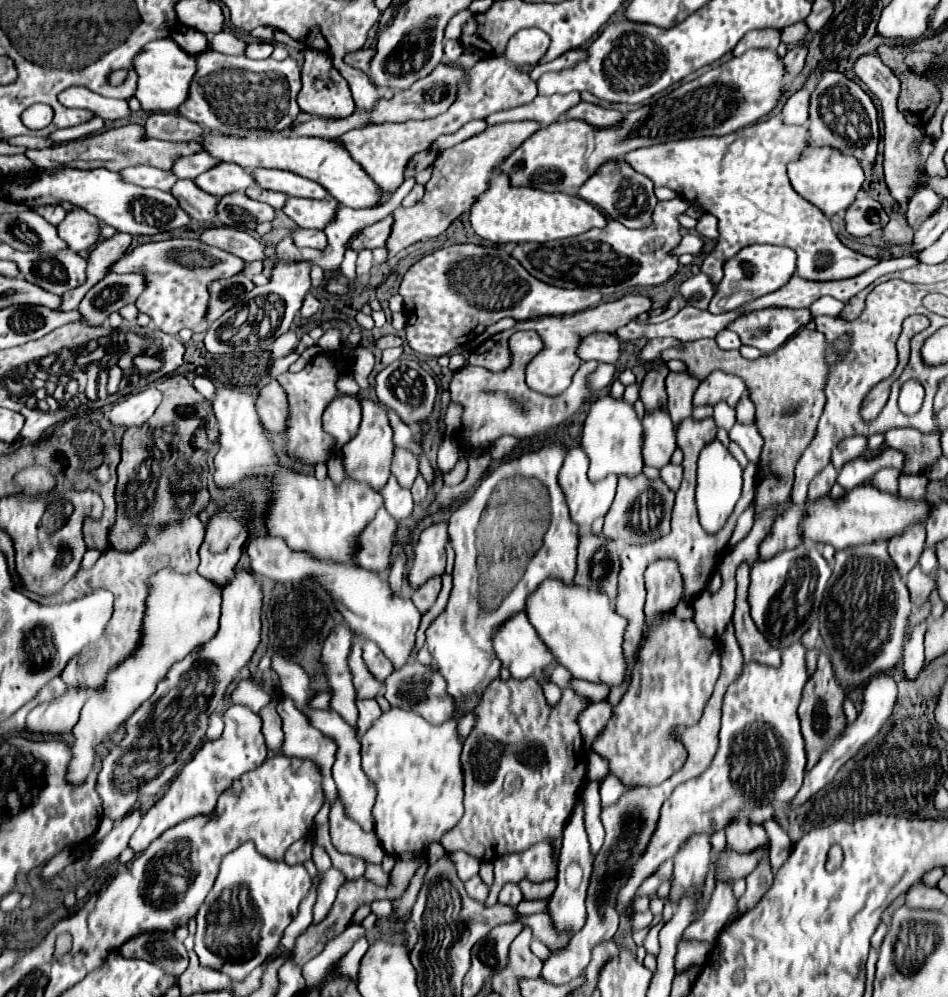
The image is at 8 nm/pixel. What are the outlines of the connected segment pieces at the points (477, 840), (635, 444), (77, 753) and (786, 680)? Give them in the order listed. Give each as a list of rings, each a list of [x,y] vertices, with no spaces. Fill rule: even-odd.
[[[496,678],[496,680],[486,688],[486,692],[482,694],[482,704],[474,710],[474,714],[478,716],[476,728],[474,728],[472,734],[464,740],[462,770],[464,770],[464,792],[466,792],[466,796],[464,796],[464,808],[466,808],[466,812],[464,812],[462,820],[460,820],[450,832],[446,832],[446,834],[442,836],[440,844],[442,844],[448,852],[452,852],[452,850],[464,850],[466,854],[470,854],[470,856],[474,856],[474,858],[478,858],[478,860],[482,860],[482,862],[492,862],[492,860],[496,860],[500,854],[522,852],[522,850],[526,850],[526,848],[530,848],[530,846],[534,846],[534,844],[538,844],[538,842],[544,842],[544,840],[556,840],[558,846],[560,846],[560,842],[562,842],[562,830],[564,830],[564,826],[566,826],[566,822],[568,822],[568,818],[570,818],[570,814],[572,814],[572,810],[574,810],[574,806],[576,806],[576,802],[578,802],[578,798],[580,798],[580,788],[582,788],[584,782],[586,782],[586,768],[588,768],[586,760],[588,760],[588,758],[586,758],[584,742],[582,742],[582,736],[580,736],[580,728],[578,728],[578,722],[576,722],[580,710],[586,708],[586,706],[588,706],[588,702],[586,702],[584,698],[580,698],[580,696],[578,696],[574,690],[570,690],[570,688],[566,688],[566,690],[562,692],[560,704],[552,708],[552,706],[546,704],[546,698],[544,698],[544,694],[542,694],[542,688],[536,684],[536,680],[524,680],[524,682],[520,682],[520,680],[510,678],[510,680],[504,682],[504,680]]]
[[[604,396],[590,406],[582,432],[582,450],[590,458],[590,470],[588,470],[590,480],[602,480],[608,474],[628,476],[628,478],[642,474],[644,468],[642,444],[644,444],[644,426],[636,416],[632,404],[626,404],[624,400],[616,400],[612,396]]]
[[[162,570],[152,576],[150,596],[146,602],[144,638],[140,648],[108,674],[104,690],[90,694],[80,712],[80,720],[72,730],[76,740],[70,746],[72,760],[66,772],[66,780],[72,786],[78,786],[86,780],[94,760],[100,756],[98,746],[108,740],[118,730],[118,726],[124,724],[134,714],[134,710],[150,698],[150,694],[156,690],[156,684],[166,678],[168,668],[174,662],[186,658],[196,646],[206,644],[216,634],[220,604],[222,588],[198,572],[178,574],[174,570]]]
[[[802,644],[788,646],[782,652],[782,664],[778,668],[758,662],[744,664],[742,676],[730,684],[724,696],[718,752],[706,772],[680,784],[664,802],[658,828],[648,844],[648,850],[642,860],[634,864],[634,874],[630,874],[628,884],[622,886],[622,892],[618,894],[620,914],[624,914],[638,886],[654,874],[664,860],[674,858],[694,834],[714,834],[716,830],[728,828],[740,810],[752,810],[768,804],[786,806],[798,794],[806,768],[806,748],[796,712],[808,680],[804,652],[806,648]],[[754,722],[768,724],[778,744],[770,746],[762,742],[766,734],[760,728],[754,728]],[[772,750],[776,750],[778,756],[772,756]],[[780,760],[784,760],[782,766],[778,766]]]

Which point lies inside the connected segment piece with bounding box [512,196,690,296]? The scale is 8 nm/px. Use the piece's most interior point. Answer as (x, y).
(612, 260)

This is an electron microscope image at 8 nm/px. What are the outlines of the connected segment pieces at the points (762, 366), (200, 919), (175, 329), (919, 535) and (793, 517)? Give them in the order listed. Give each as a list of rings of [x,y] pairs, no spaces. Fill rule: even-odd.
[[[798,330],[792,338],[784,342],[772,354],[760,356],[758,360],[746,360],[738,350],[720,350],[714,340],[694,340],[682,342],[682,348],[668,348],[662,352],[662,360],[680,358],[686,362],[688,372],[704,380],[710,372],[722,370],[740,376],[746,382],[750,400],[756,406],[756,426],[760,436],[764,438],[760,464],[758,464],[758,486],[754,494],[754,518],[766,508],[786,506],[792,494],[794,484],[794,466],[800,460],[806,446],[812,442],[816,424],[822,416],[822,408],[826,404],[824,382],[826,382],[826,364],[824,364],[824,336],[818,330]],[[788,408],[796,408],[792,416],[784,412]]]
[[[246,842],[240,848],[236,848],[234,852],[226,854],[220,866],[220,874],[212,886],[212,890],[208,892],[202,908],[196,914],[196,922],[198,922],[198,932],[196,932],[196,954],[200,960],[200,966],[204,968],[214,968],[220,970],[224,974],[228,974],[232,980],[244,980],[256,966],[260,966],[278,946],[278,942],[284,936],[284,930],[288,928],[290,920],[294,920],[296,912],[298,912],[298,904],[302,902],[302,896],[306,896],[306,892],[310,890],[312,878],[308,876],[306,868],[302,864],[298,866],[288,866],[284,860],[276,862],[276,860],[266,860],[264,856],[260,856],[254,850],[254,844]],[[220,894],[224,894],[222,900],[222,916],[226,920],[226,926],[230,926],[230,936],[240,936],[244,938],[244,946],[216,946],[216,900],[220,898]]]
[[[172,238],[172,240],[162,240],[162,242],[146,242],[142,246],[136,246],[130,250],[126,256],[122,256],[118,262],[110,266],[108,272],[116,274],[128,274],[128,272],[142,272],[146,278],[146,288],[136,300],[136,308],[144,314],[148,314],[156,328],[176,336],[182,328],[190,328],[192,332],[204,332],[208,328],[206,320],[206,302],[208,302],[208,284],[218,278],[230,278],[238,272],[242,272],[244,262],[238,260],[236,256],[230,256],[222,252],[220,248],[212,248],[202,244],[200,240],[190,240],[190,238]],[[174,250],[200,250],[202,254],[212,254],[216,264],[212,268],[186,268],[180,266],[176,260],[170,258],[170,252]]]
[[[910,528],[910,532],[904,532],[902,536],[898,536],[898,540],[890,540],[888,554],[902,578],[906,578],[908,572],[918,564],[924,540],[926,540],[924,528]]]
[[[808,502],[792,504],[782,518],[774,520],[768,536],[760,544],[760,560],[768,560],[774,554],[796,548],[798,544],[804,542],[800,532],[800,522],[806,518],[806,506]]]

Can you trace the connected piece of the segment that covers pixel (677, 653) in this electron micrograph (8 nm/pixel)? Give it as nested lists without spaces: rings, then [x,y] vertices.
[[[662,558],[652,562],[646,568],[646,628],[648,636],[644,638],[642,646],[636,654],[636,664],[632,670],[632,684],[622,696],[620,704],[614,708],[614,714],[606,726],[606,730],[594,740],[592,748],[602,758],[608,760],[610,772],[620,778],[622,784],[634,784],[634,786],[658,786],[662,780],[670,778],[674,772],[682,768],[682,764],[688,758],[688,752],[682,742],[676,740],[674,728],[680,726],[694,726],[702,718],[702,710],[706,702],[712,696],[714,684],[720,676],[720,650],[718,642],[700,634],[696,624],[692,620],[678,620],[674,616],[674,606],[684,596],[684,580],[678,570],[678,562],[670,558]]]

